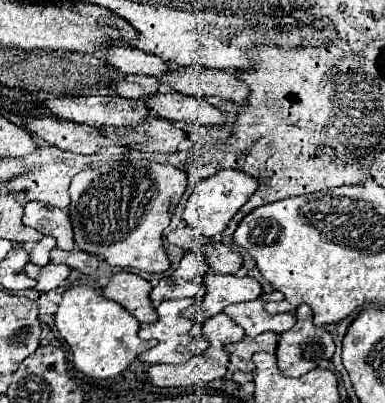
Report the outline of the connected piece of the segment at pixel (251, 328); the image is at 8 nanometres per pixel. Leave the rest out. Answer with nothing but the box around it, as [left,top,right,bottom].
[225,291,295,337]

